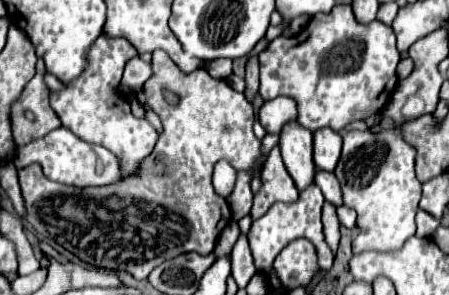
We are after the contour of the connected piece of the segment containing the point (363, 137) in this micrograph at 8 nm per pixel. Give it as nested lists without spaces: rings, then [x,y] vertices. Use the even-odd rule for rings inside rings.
[[[399,131],[343,133],[341,161],[333,173],[339,181],[343,181],[343,197],[353,199],[357,226],[367,229],[354,239],[354,254],[365,249],[393,251],[415,235],[415,213],[419,209],[421,183],[415,177],[415,149],[401,139]]]

